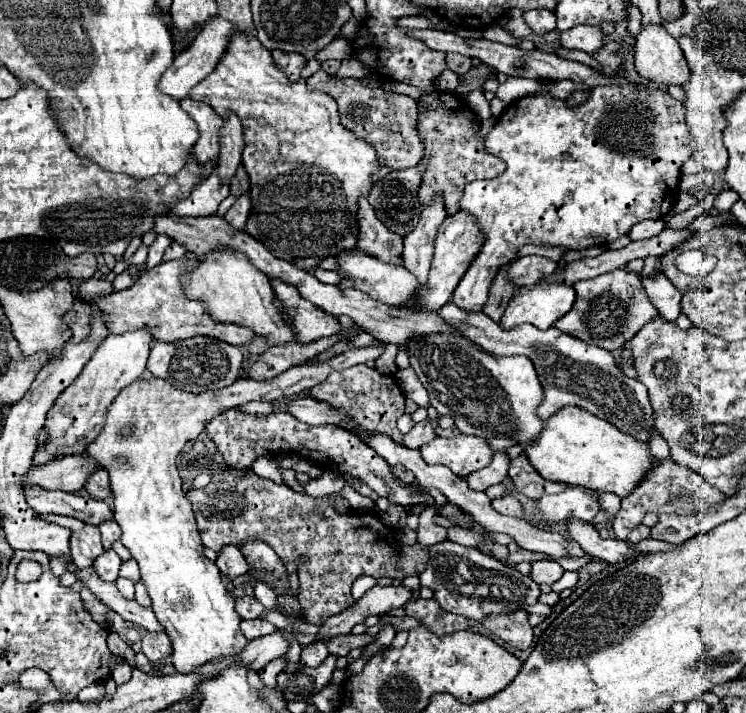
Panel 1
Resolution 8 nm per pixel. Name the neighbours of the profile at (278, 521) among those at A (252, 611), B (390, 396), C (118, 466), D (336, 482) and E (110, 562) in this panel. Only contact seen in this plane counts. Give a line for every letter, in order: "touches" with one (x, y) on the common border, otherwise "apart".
A: apart
B: apart
C: touches (194, 518)
D: touches (319, 497)
E: apart

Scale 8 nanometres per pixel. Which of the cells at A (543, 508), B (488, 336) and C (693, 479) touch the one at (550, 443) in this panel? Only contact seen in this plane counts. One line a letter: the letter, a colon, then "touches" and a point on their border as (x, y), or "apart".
A: touches (575, 486)
B: touches (598, 417)
C: touches (641, 478)

